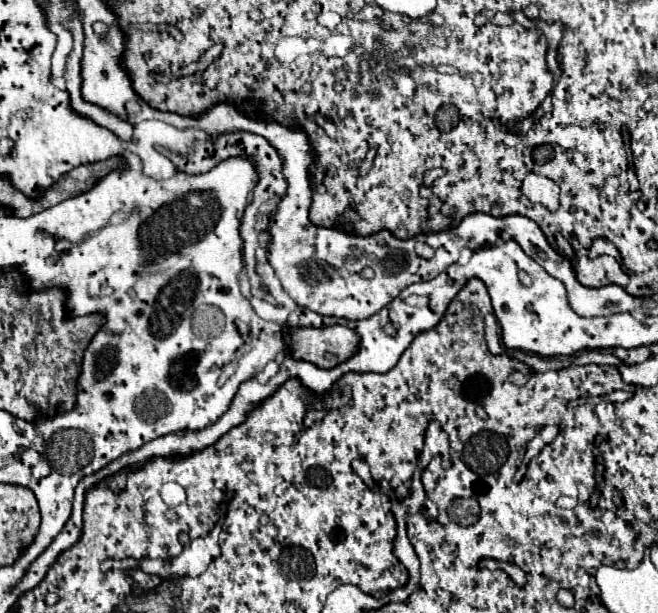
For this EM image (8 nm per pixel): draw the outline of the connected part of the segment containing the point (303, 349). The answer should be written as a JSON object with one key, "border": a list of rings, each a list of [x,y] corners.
{"border":[[[332,325],[322,329],[304,327],[288,333],[286,343],[296,359],[314,363],[322,369],[330,369],[358,353],[360,337],[344,325]]]}

